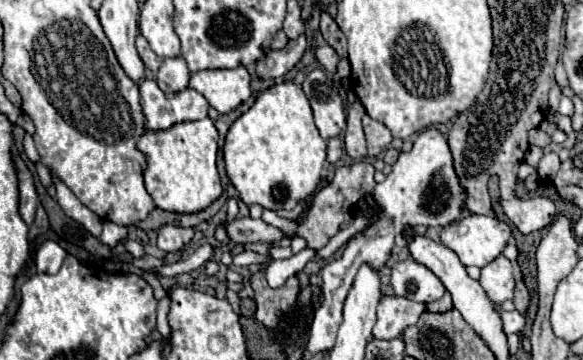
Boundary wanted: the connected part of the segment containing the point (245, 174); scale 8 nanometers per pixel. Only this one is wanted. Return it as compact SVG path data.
M283 82L259 94L255 104L231 124L225 136L223 158L239 198L247 206L259 204L277 212L293 210L315 192L327 158L325 150L327 142L317 132L303 90L293 82Z

